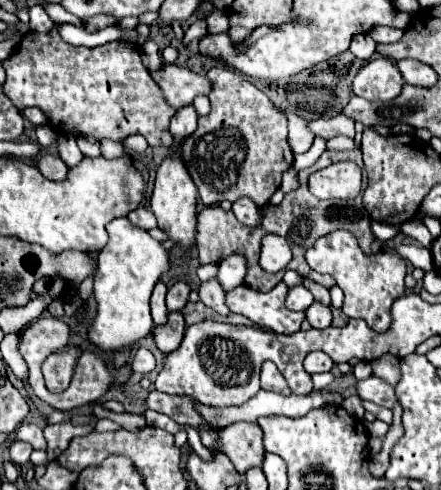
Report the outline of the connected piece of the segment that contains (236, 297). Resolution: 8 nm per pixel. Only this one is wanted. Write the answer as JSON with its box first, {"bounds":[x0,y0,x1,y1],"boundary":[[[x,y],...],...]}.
{"bounds":[226,283,304,335],"boundary":[[[278,283],[272,291],[260,293],[252,291],[246,285],[238,285],[236,289],[226,293],[226,305],[232,313],[240,313],[248,317],[252,323],[276,335],[290,335],[300,329],[304,313],[294,313],[286,309],[284,299],[288,289],[290,287],[286,283]]]}

